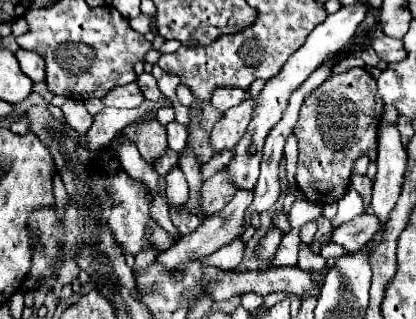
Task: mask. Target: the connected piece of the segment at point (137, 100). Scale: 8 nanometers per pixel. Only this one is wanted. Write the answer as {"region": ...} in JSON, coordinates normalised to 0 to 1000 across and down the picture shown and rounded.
{"region":[[[313,257],[303,270],[279,270],[269,276],[250,307],[245,326],[250,332],[274,332],[274,339],[327,339],[337,332],[346,313],[337,276],[327,257]]]}

